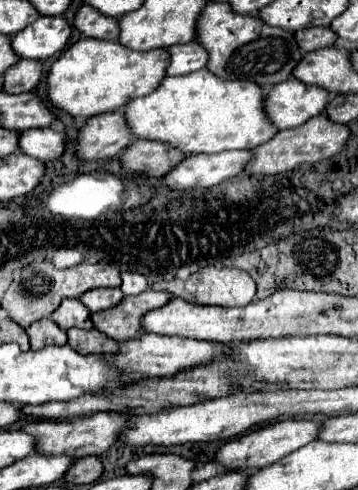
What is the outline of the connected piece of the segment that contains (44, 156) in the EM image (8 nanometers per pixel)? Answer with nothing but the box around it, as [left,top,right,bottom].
[18,128,64,162]

